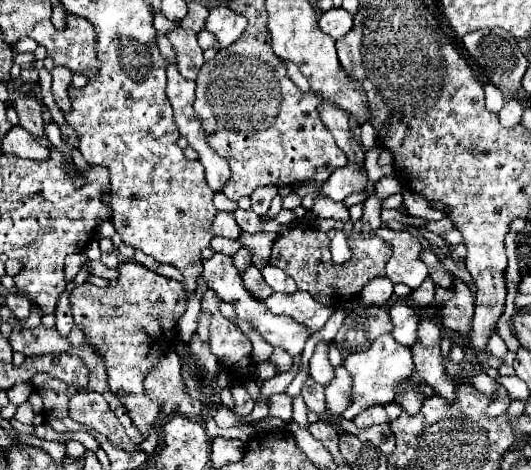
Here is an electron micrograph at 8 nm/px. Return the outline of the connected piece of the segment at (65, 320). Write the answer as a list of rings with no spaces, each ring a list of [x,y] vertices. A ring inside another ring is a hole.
[[[67,291],[59,297],[59,303],[55,307],[55,329],[61,337],[67,337],[73,329],[73,317],[69,313],[69,293]]]

